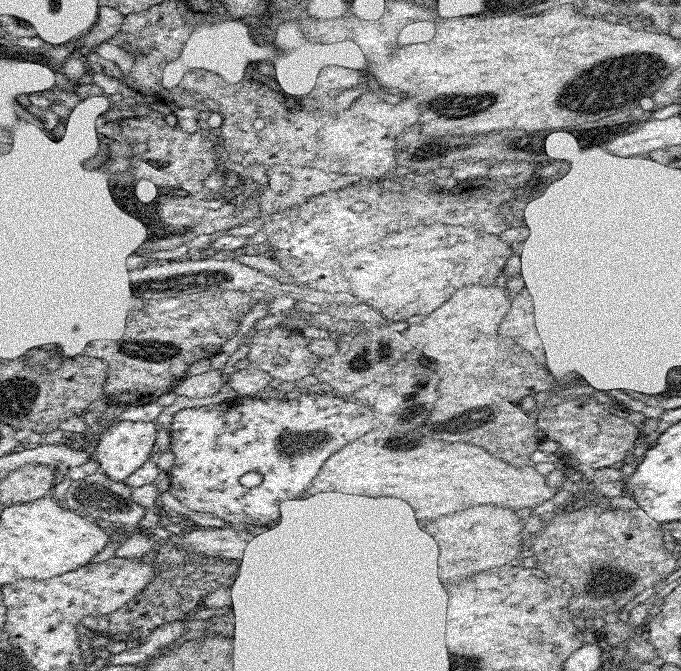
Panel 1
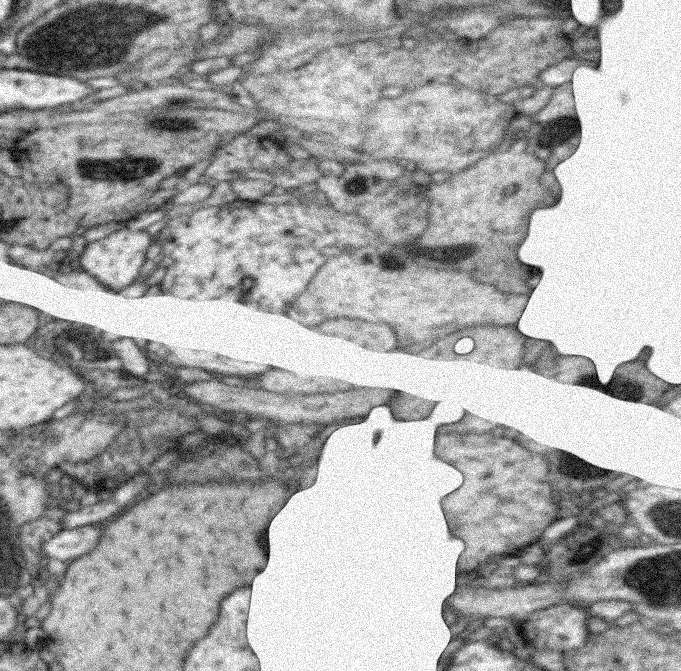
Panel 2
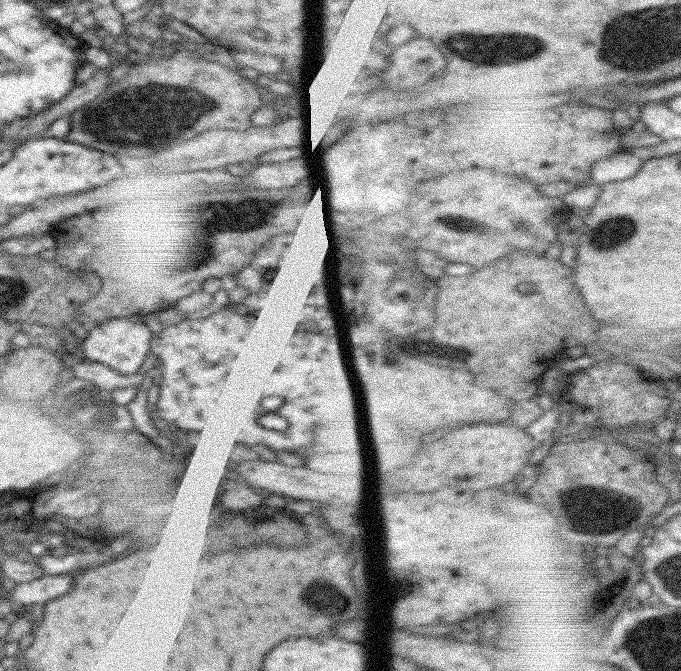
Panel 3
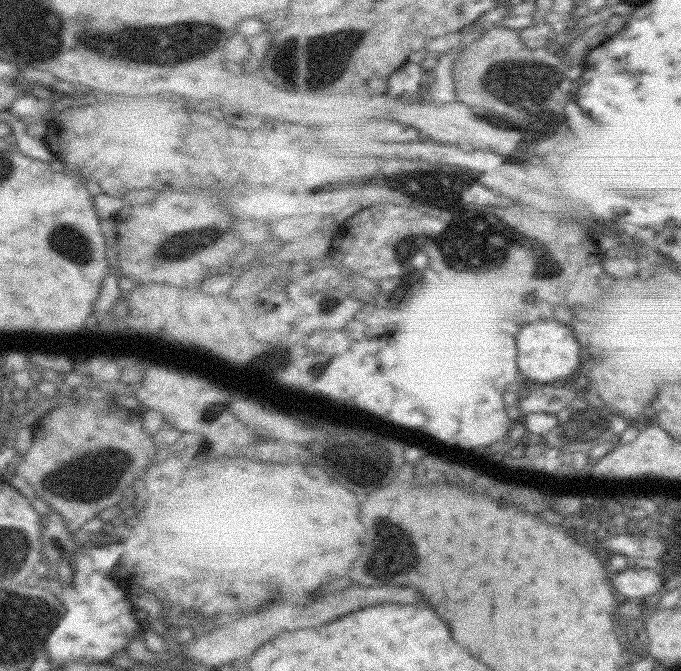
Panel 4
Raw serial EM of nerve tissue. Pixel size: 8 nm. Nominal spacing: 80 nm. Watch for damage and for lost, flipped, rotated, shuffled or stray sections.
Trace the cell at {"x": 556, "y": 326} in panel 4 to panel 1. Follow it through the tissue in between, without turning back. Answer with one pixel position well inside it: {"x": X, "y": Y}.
{"x": 123, "y": 448}

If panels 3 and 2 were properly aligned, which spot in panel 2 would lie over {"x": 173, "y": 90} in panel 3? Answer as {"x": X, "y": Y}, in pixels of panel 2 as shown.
{"x": 117, "y": 6}

